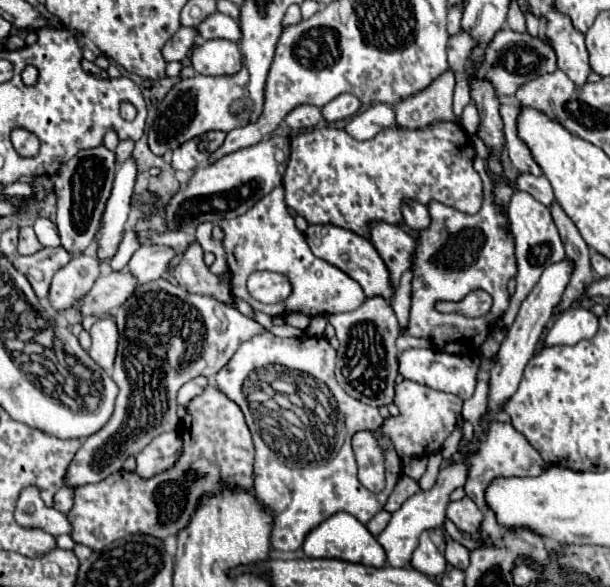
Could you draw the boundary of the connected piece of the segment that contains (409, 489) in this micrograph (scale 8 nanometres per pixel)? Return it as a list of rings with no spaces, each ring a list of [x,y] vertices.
[[[402,475],[400,477],[400,481],[398,481],[398,485],[394,487],[394,491],[392,491],[392,495],[388,497],[388,503],[384,505],[384,511],[388,511],[388,513],[394,513],[408,497],[412,497],[416,491],[420,491],[420,487],[418,487],[418,483],[414,481],[414,479],[410,479],[408,475]]]

